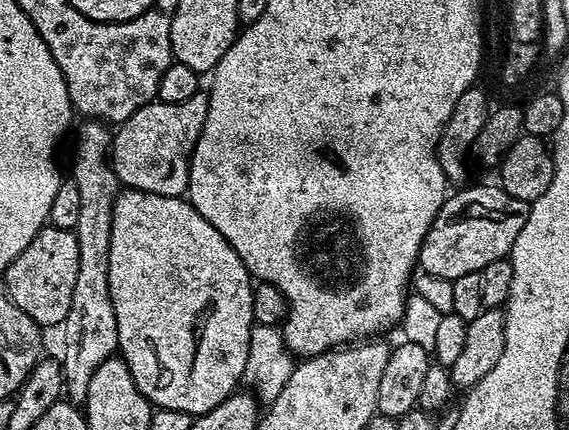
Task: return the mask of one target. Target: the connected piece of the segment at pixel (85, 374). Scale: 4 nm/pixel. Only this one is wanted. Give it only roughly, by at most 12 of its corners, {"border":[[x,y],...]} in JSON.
{"border":[[85,120],[73,146],[79,277],[63,323],[65,394],[84,403],[118,353],[107,284],[119,183],[111,130]]}

